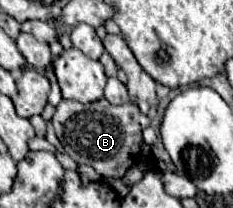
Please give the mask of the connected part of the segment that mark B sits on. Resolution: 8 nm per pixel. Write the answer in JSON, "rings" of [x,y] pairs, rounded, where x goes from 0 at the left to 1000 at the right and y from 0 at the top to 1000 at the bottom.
{"rings":[[[266,476],[223,563],[223,601],[275,726],[318,774],[403,803],[438,851],[532,851],[532,832],[601,764],[609,620],[635,611],[644,582],[575,495],[472,505],[455,476],[421,476],[361,505]]]}

